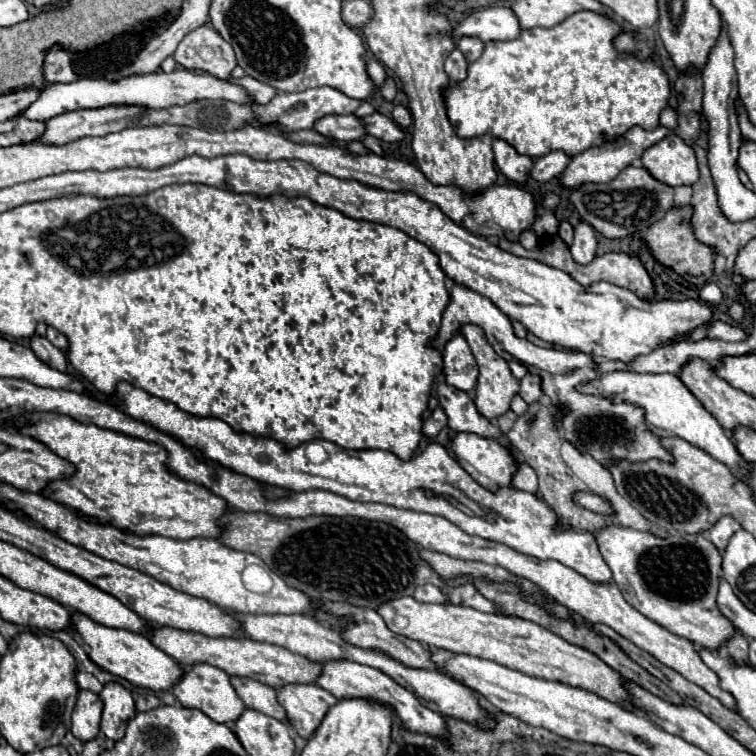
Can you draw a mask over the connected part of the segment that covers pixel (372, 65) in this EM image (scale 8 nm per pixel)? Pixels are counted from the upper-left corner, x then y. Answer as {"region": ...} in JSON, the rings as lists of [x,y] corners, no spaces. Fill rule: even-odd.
{"region":[[[371,59],[371,61],[367,63],[367,73],[369,73],[369,77],[373,79],[373,83],[375,83],[379,89],[385,85],[387,71],[385,71],[385,67],[383,67],[377,59]]]}

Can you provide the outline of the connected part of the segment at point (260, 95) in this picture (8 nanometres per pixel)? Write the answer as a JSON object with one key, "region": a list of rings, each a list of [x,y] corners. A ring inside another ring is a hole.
{"region":[[[243,77],[239,81],[233,79],[233,83],[241,83],[249,91],[249,95],[253,95],[255,103],[267,103],[277,93],[277,91],[273,91],[273,87],[269,87],[267,83],[261,83],[261,81],[253,79],[253,77]]]}

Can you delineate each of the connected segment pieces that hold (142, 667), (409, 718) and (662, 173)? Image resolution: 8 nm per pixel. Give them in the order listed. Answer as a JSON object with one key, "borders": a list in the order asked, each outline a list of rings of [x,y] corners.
{"borders":[[[[71,613],[71,631],[77,633],[81,637],[81,641],[85,645],[89,645],[89,659],[101,667],[103,671],[127,679],[129,683],[137,685],[137,687],[145,687],[145,689],[153,689],[153,691],[167,691],[171,689],[177,679],[183,673],[183,667],[169,657],[167,653],[163,653],[161,649],[153,647],[149,643],[149,639],[141,633],[131,633],[125,629],[113,629],[113,627],[105,627],[95,623],[93,619],[89,619],[83,613]]],[[[335,659],[335,661],[319,661],[321,665],[321,675],[315,679],[315,685],[319,685],[321,689],[329,691],[331,695],[335,695],[337,699],[343,697],[369,697],[375,701],[381,701],[385,705],[391,705],[395,709],[397,719],[409,729],[409,731],[417,731],[417,733],[427,733],[427,735],[437,735],[437,737],[445,737],[445,719],[427,709],[415,695],[411,695],[407,689],[403,689],[399,683],[395,683],[389,675],[385,675],[383,671],[369,667],[369,665],[361,665],[361,663],[353,663],[347,659]]],[[[669,133],[665,139],[649,147],[641,157],[641,165],[657,181],[669,187],[693,185],[699,179],[693,149],[673,133]]]]}

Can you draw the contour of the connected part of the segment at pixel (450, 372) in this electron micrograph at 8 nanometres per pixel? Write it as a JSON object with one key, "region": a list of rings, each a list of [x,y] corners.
{"region":[[[455,335],[443,351],[443,373],[445,373],[445,381],[453,387],[457,387],[459,391],[471,393],[477,385],[477,377],[479,377],[479,369],[475,363],[475,357],[469,349],[469,345],[465,343],[463,335]]]}

